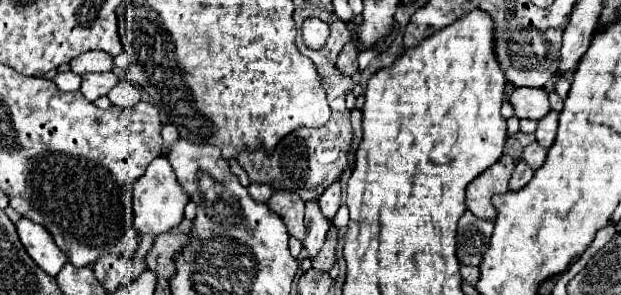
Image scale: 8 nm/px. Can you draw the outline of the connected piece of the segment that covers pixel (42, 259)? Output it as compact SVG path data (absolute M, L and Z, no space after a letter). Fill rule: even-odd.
M21 219L17 225L17 233L21 243L25 245L27 253L33 257L33 261L51 277L55 277L61 267L67 263L65 253L53 243L53 237L49 235L49 231L45 231L45 227L29 221L29 219Z

